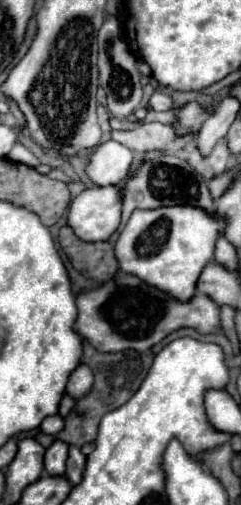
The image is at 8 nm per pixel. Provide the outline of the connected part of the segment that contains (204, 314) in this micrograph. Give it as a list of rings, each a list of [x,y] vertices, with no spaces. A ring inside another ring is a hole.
[[[117,273],[111,281],[105,285],[81,293],[77,297],[77,309],[79,317],[75,321],[75,331],[85,337],[97,351],[109,353],[109,351],[125,351],[125,349],[135,349],[135,351],[147,351],[159,341],[163,341],[169,333],[189,327],[195,329],[197,333],[217,333],[221,331],[221,307],[211,301],[211,297],[203,297],[203,293],[197,293],[191,301],[179,303],[175,299],[169,299],[163,291],[149,287],[135,275],[127,273]]]

